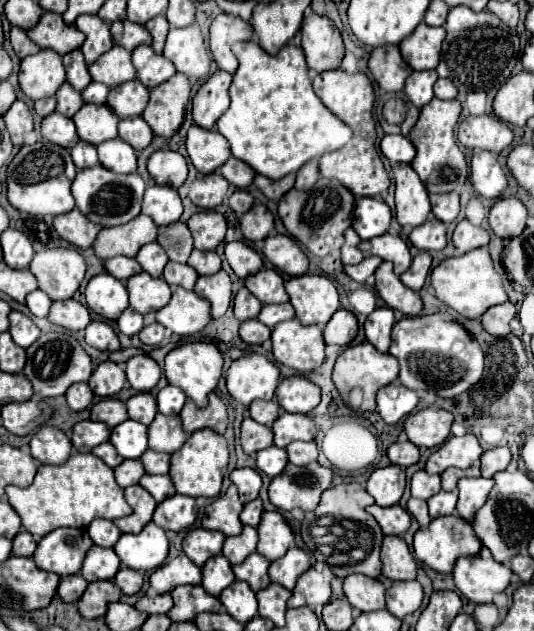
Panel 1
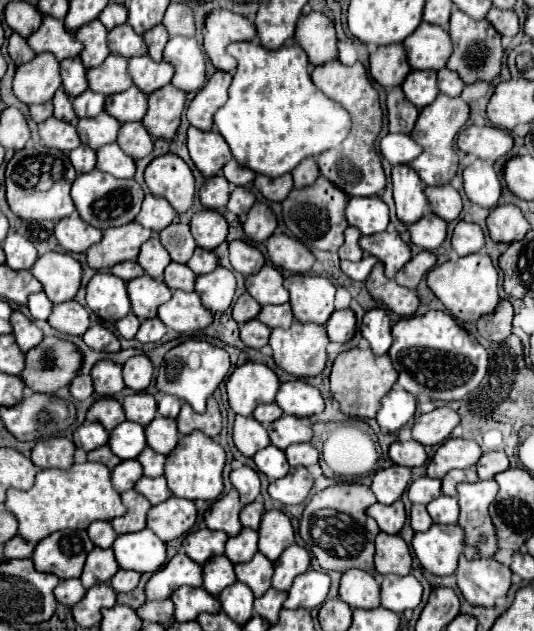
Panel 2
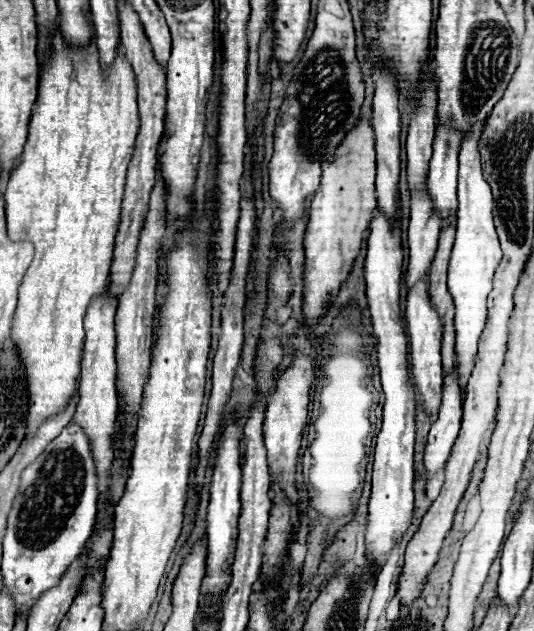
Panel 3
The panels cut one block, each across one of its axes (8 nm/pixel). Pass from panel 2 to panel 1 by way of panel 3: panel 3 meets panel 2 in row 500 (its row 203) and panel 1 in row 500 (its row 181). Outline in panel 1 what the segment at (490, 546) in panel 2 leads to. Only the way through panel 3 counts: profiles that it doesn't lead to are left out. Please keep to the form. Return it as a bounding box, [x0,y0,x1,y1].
[456,478,494,520]

